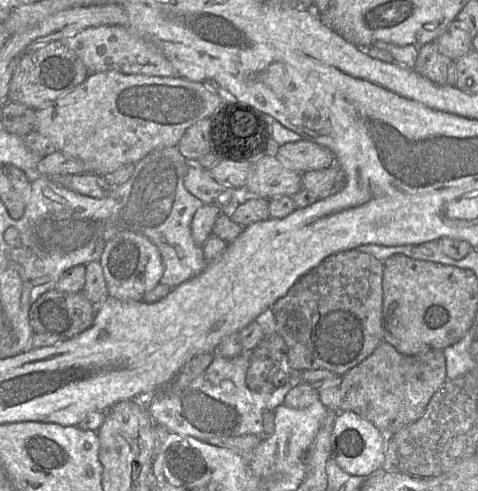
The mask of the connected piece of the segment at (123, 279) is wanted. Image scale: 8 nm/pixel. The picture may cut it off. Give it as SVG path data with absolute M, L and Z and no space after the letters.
M131 231L121 232L105 245L99 260L109 296L121 301L142 301L145 293L155 288L164 272L157 246L148 238Z

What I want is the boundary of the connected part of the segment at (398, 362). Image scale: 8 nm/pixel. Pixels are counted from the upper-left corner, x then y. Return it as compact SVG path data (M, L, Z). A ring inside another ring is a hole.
M383 341L370 356L340 377L339 411L352 411L381 432L393 435L422 417L432 396L446 380L442 350L404 355Z

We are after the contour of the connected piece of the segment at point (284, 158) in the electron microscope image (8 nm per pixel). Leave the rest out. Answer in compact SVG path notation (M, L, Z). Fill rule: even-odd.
M306 139L281 145L277 158L301 174L335 163L335 157L328 148Z

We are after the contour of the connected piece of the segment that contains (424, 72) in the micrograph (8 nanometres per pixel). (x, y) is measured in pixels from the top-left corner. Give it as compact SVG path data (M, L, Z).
M436 41L420 45L414 71L437 85L455 86L456 60L442 54Z

